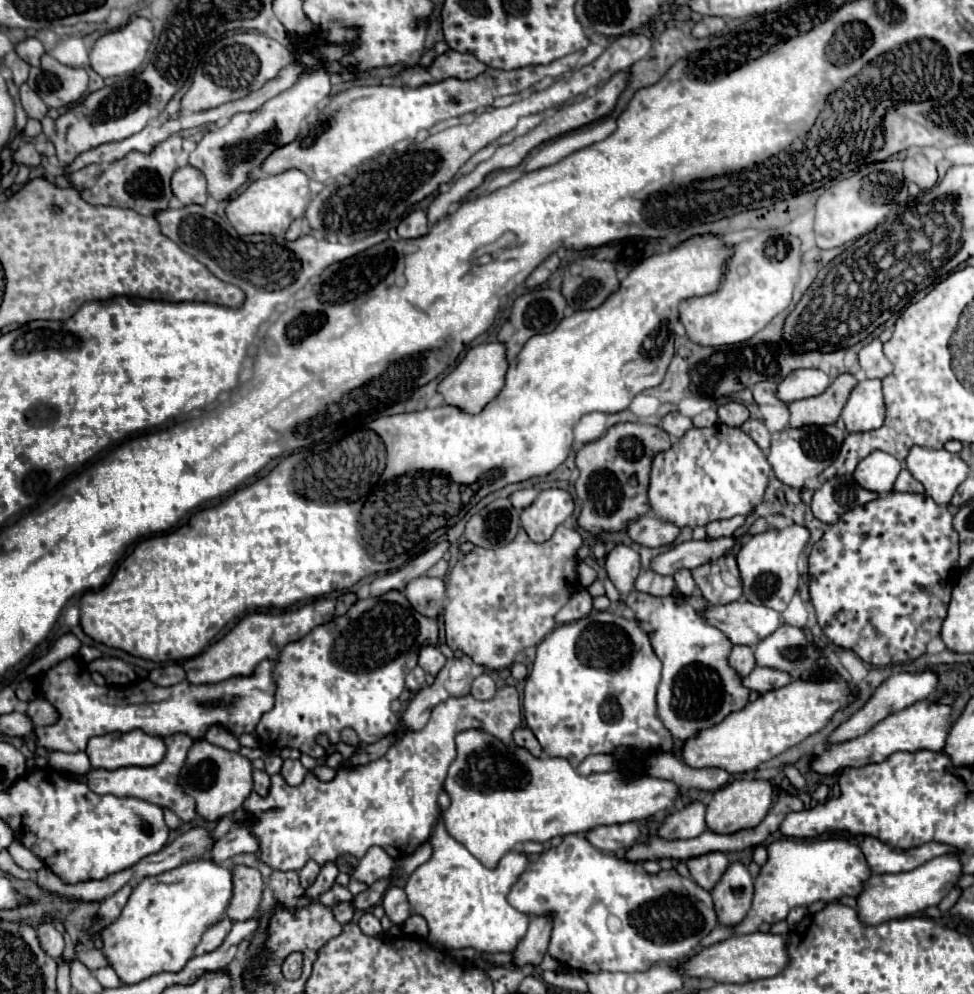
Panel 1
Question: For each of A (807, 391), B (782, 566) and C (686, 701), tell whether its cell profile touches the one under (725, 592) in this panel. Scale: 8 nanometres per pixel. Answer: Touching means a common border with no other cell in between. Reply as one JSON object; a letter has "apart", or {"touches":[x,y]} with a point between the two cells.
{"A":"apart","B":{"touches":[739,574]},"C":{"touches":[703,597]}}

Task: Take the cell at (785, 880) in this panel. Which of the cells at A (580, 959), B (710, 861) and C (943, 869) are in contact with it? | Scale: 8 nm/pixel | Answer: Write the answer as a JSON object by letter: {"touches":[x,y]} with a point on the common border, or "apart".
{"A":{"touches":[705,937]},"B":"apart","C":{"touches":[862,884]}}

